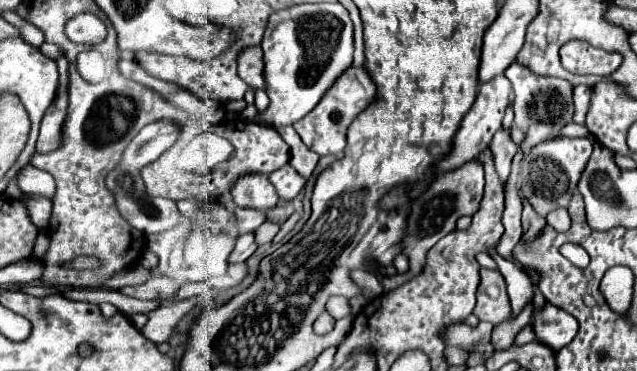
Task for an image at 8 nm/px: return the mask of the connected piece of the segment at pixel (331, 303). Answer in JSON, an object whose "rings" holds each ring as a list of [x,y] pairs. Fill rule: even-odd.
{"rings":[[[333,296],[329,298],[326,304],[326,310],[331,314],[331,316],[333,316],[333,318],[335,318],[335,320],[353,315],[347,298],[342,296]]]}

